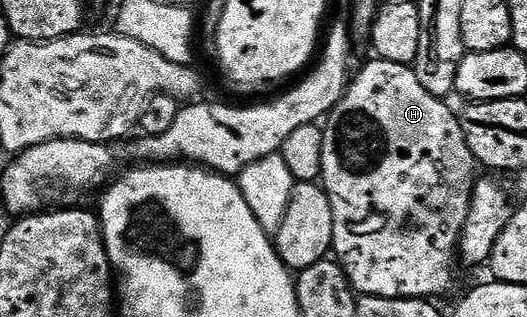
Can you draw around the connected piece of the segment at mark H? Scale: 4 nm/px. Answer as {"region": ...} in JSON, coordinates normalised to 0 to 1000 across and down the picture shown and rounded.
{"region":[[[713,183],[685,215],[685,230],[672,237],[647,315],[624,356],[613,401],[613,536],[607,577],[628,625],[628,662],[636,688],[636,738],[632,741],[632,795],[655,871],[670,902],[672,924],[685,934],[717,934],[719,940],[750,940],[751,946],[787,946],[793,940],[829,940],[852,909],[860,883],[860,858],[852,842],[871,795],[875,741],[886,700],[890,644],[898,631],[898,587],[909,543],[909,521],[894,486],[894,461],[886,461],[886,435],[879,435],[879,410],[871,369],[856,360],[844,338],[839,306],[820,303],[803,284],[803,259],[795,259],[789,224],[774,202],[734,196]]]}

